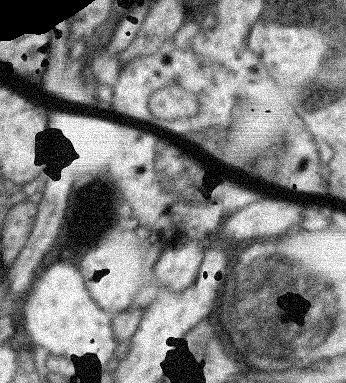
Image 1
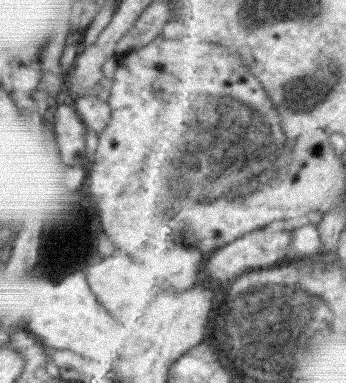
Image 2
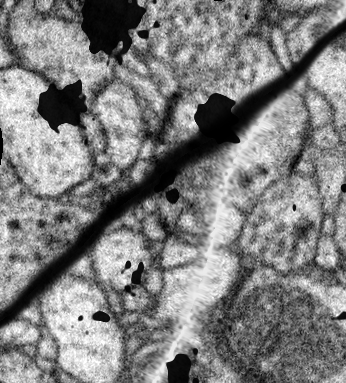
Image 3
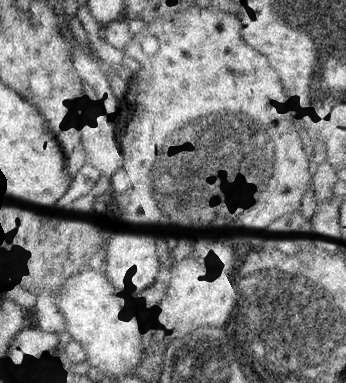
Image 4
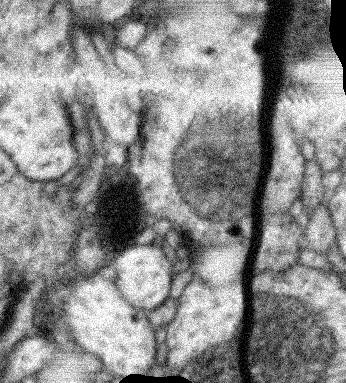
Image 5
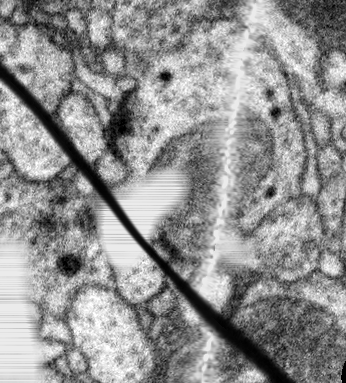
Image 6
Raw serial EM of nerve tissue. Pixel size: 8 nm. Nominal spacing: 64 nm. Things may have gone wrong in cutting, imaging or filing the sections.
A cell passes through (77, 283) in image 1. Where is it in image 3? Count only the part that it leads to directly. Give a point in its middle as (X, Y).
(91, 345)

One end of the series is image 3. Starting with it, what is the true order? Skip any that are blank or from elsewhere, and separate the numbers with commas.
3, 6, 4, 5, 1, 2

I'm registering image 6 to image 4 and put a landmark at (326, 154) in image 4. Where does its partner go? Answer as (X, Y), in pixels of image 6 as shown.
(328, 145)

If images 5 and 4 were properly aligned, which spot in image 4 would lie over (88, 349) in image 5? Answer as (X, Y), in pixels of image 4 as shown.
(70, 339)

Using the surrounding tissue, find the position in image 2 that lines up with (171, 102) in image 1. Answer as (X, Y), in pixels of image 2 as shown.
(171, 88)

